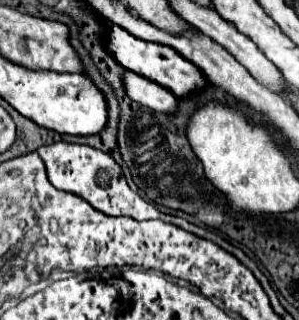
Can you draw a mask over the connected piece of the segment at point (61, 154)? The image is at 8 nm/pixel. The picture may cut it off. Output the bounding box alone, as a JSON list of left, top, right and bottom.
[38,142,220,244]

